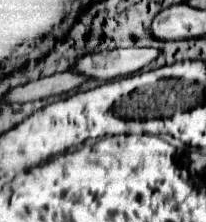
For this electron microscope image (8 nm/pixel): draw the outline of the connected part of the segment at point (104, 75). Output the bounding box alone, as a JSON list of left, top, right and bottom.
[71,49,159,81]

